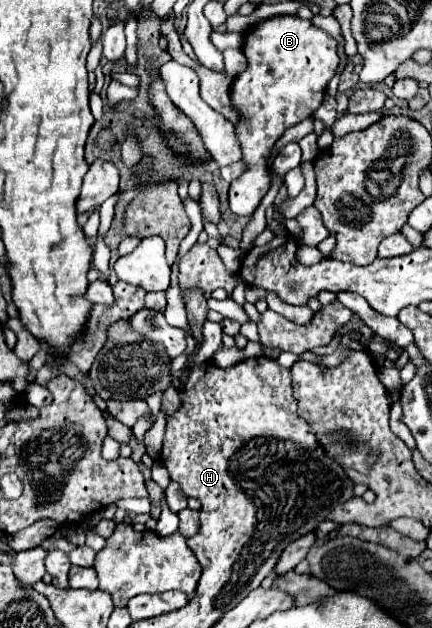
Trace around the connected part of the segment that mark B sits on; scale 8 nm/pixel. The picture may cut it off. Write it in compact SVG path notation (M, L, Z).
M272 16L256 26L250 26L244 32L244 44L242 52L248 60L248 66L244 72L240 72L232 86L230 86L230 102L234 110L238 112L238 122L234 124L236 138L242 148L242 164L246 166L242 176L238 176L230 184L230 210L240 216L252 216L254 210L258 208L260 200L266 196L270 190L270 166L268 158L274 150L274 144L278 138L284 134L286 128L302 122L304 118L312 116L318 106L324 100L328 82L334 78L338 70L338 54L336 54L336 40L328 36L324 30L316 28L310 20L302 20L298 16Z

